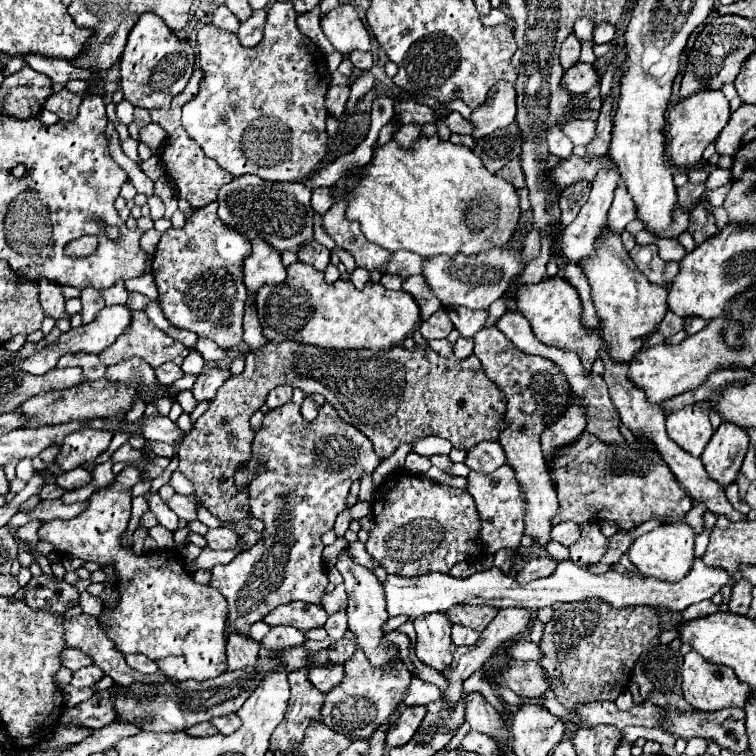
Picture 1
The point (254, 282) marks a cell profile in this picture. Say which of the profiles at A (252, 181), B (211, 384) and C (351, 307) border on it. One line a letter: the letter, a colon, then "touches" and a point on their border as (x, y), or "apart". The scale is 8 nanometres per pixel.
A: touches (266, 243)
B: apart
C: touches (273, 284)

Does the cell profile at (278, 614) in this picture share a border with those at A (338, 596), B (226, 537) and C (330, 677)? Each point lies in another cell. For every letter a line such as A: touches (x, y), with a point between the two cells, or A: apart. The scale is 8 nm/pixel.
A: touches (324, 609)
B: apart
C: apart

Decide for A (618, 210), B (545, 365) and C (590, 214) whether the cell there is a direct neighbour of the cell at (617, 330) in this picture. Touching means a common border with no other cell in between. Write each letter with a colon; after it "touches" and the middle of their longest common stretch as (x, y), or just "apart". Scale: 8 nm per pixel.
A: touches (613, 233)
B: apart
C: touches (597, 248)

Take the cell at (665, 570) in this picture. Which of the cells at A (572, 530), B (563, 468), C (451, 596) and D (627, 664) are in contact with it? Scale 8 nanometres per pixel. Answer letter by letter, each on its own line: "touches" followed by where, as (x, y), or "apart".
A: apart
B: touches (673, 521)
C: touches (666, 580)
D: apart

